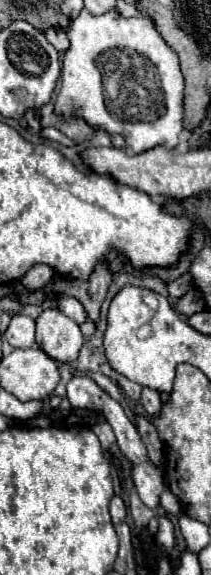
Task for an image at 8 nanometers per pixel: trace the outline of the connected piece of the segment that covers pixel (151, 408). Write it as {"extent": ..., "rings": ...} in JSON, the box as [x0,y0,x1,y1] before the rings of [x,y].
{"extent":[141,388,161,416],"rings":[[[143,388],[141,390],[141,404],[143,404],[143,408],[147,410],[147,414],[149,416],[155,416],[159,410],[161,410],[161,398],[159,398],[159,392],[157,390],[151,390],[151,388]]]}

